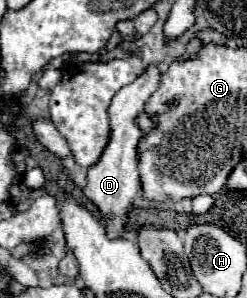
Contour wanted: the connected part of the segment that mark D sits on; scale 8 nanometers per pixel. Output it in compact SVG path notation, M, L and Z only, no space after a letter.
M149 64L137 80L133 80L131 84L127 84L125 88L121 88L115 94L115 98L109 106L109 118L111 118L109 144L103 150L99 162L95 166L91 166L87 172L87 184L83 188L83 194L107 216L107 218L103 218L101 224L105 226L105 232L109 234L109 238L123 238L129 232L127 218L133 208L133 200L139 192L137 142L139 142L141 130L137 130L137 116L143 112L143 106L149 100L149 96L157 90L159 80L161 80L159 68L155 64Z

